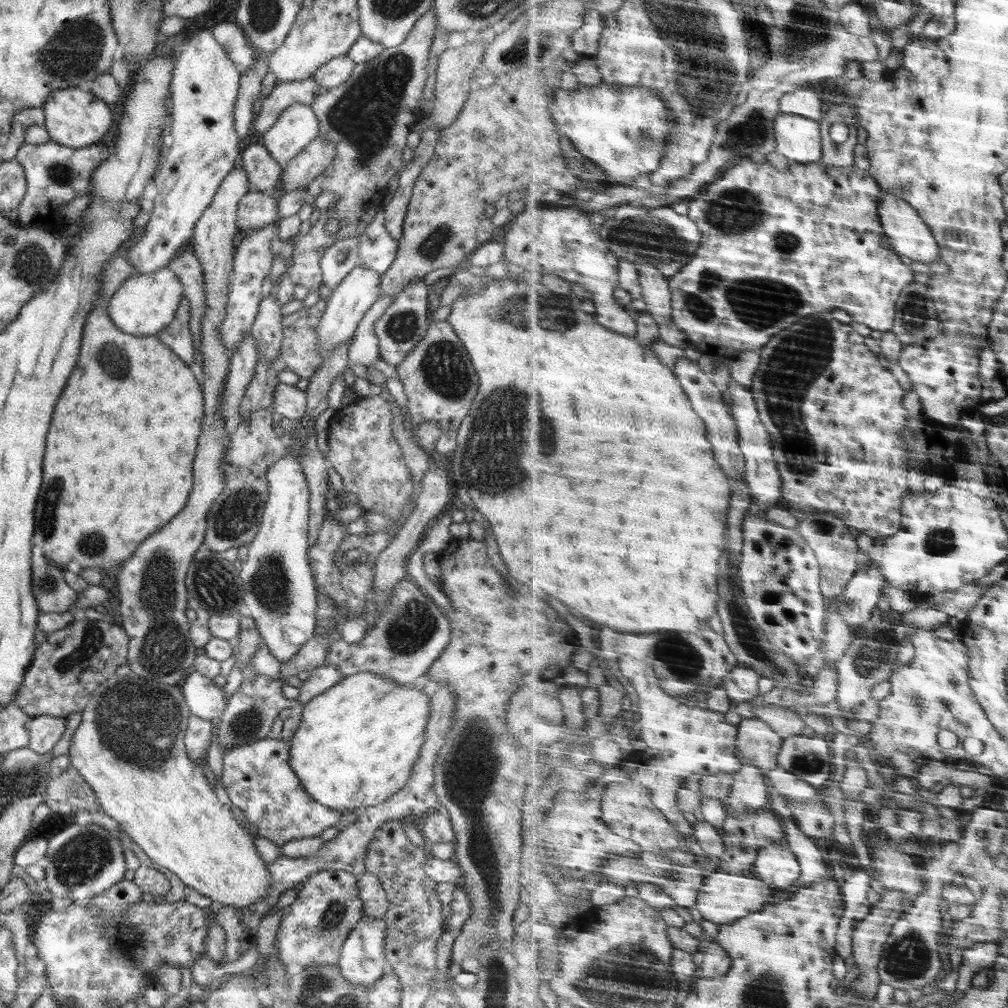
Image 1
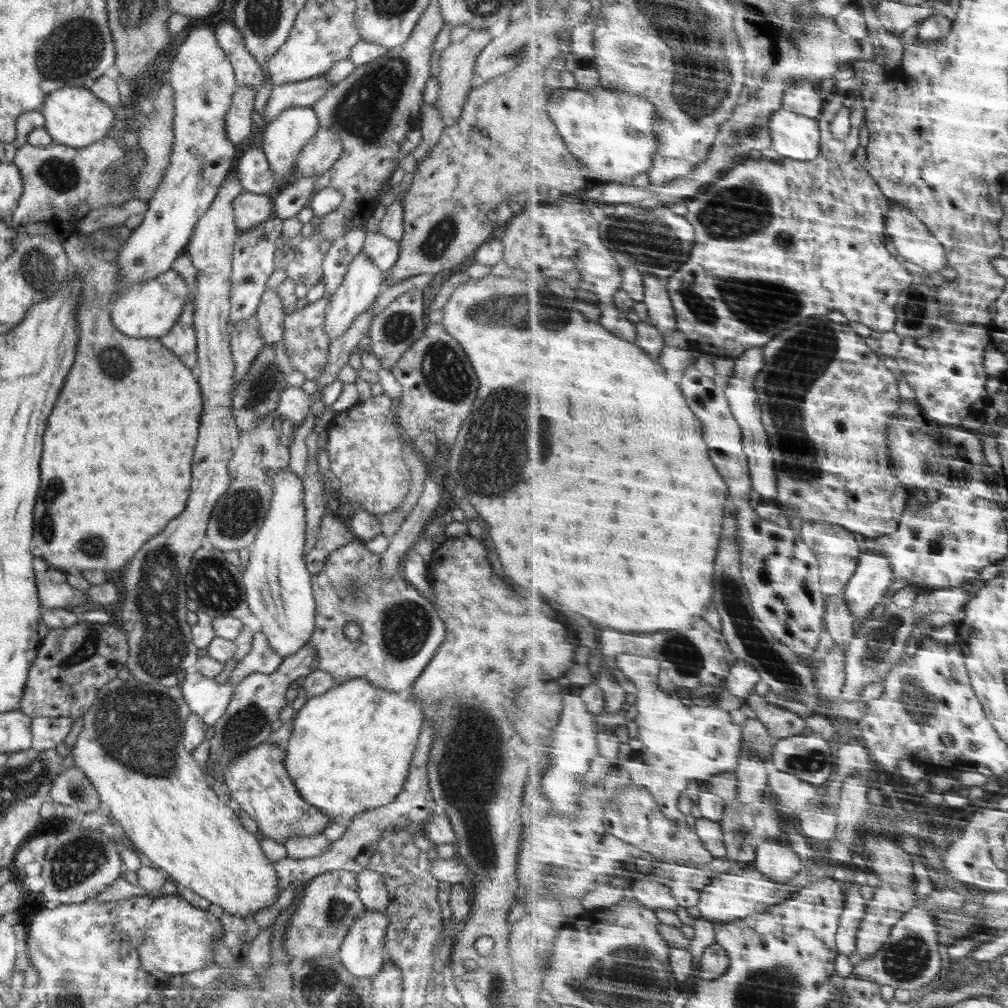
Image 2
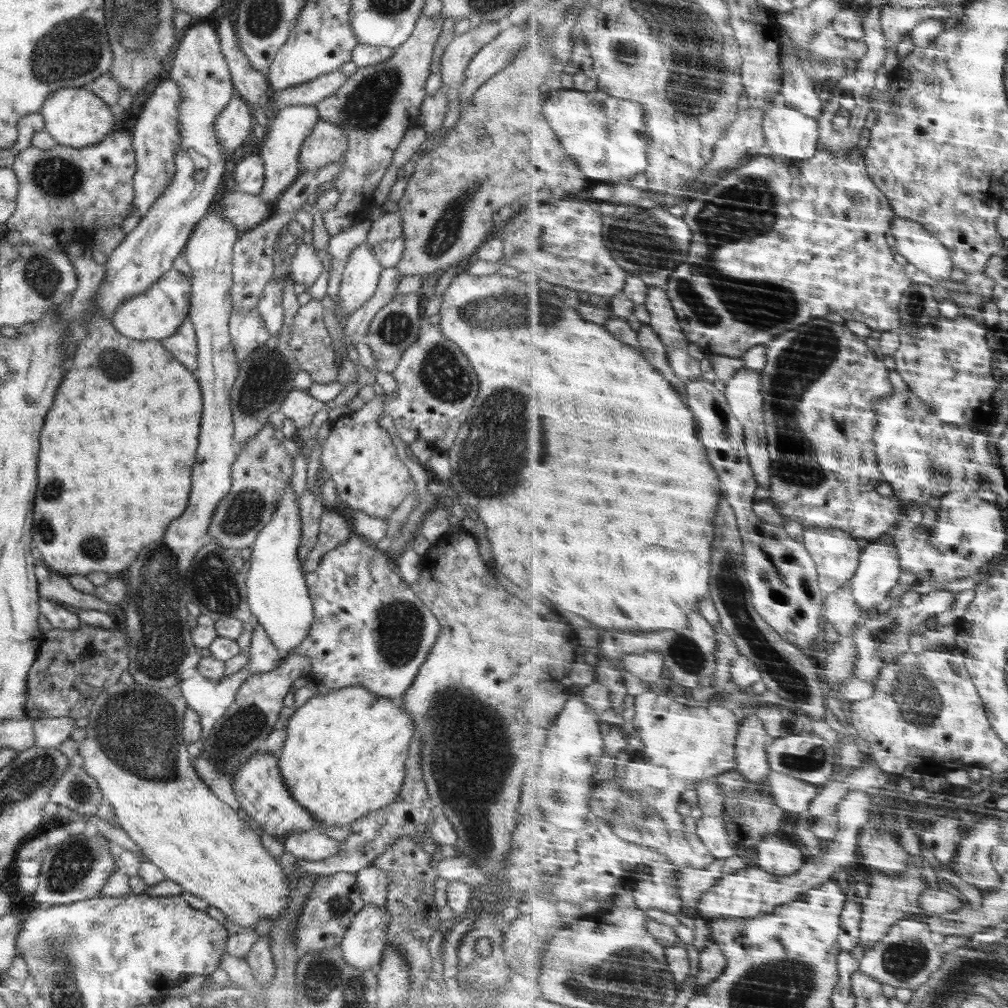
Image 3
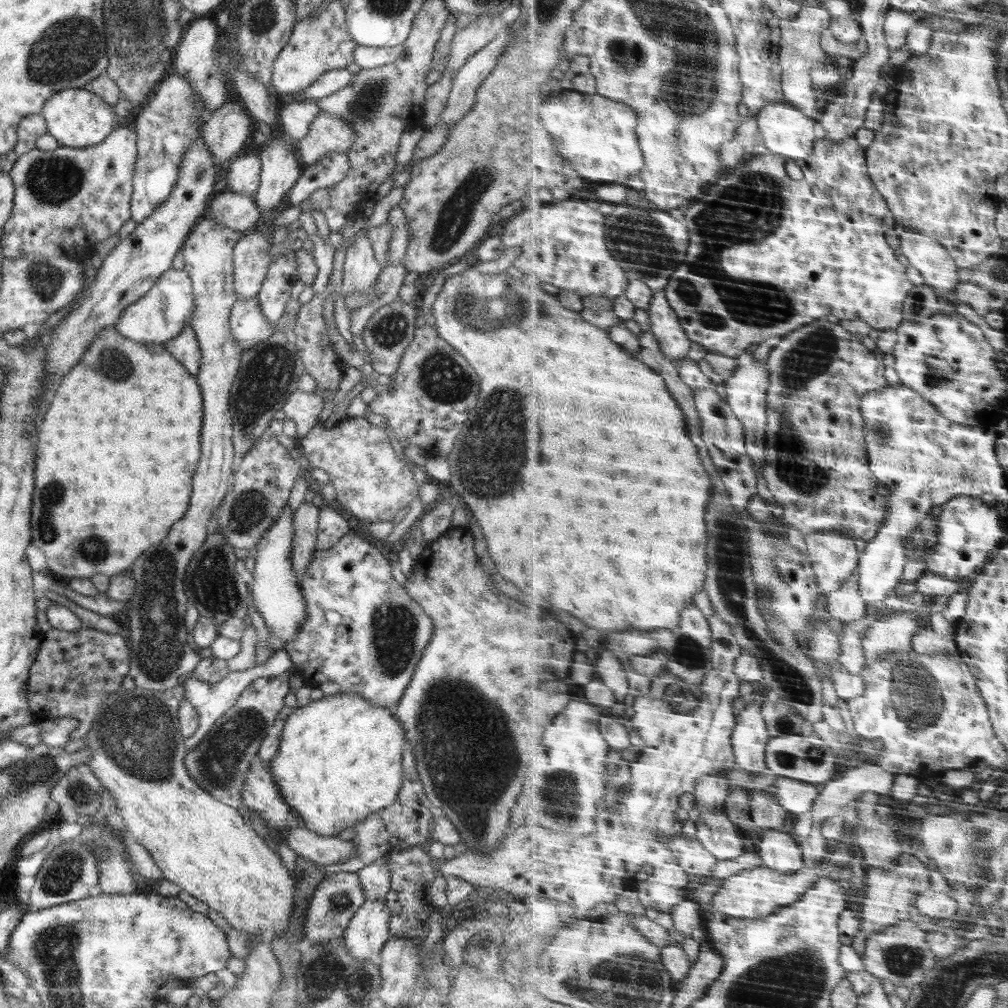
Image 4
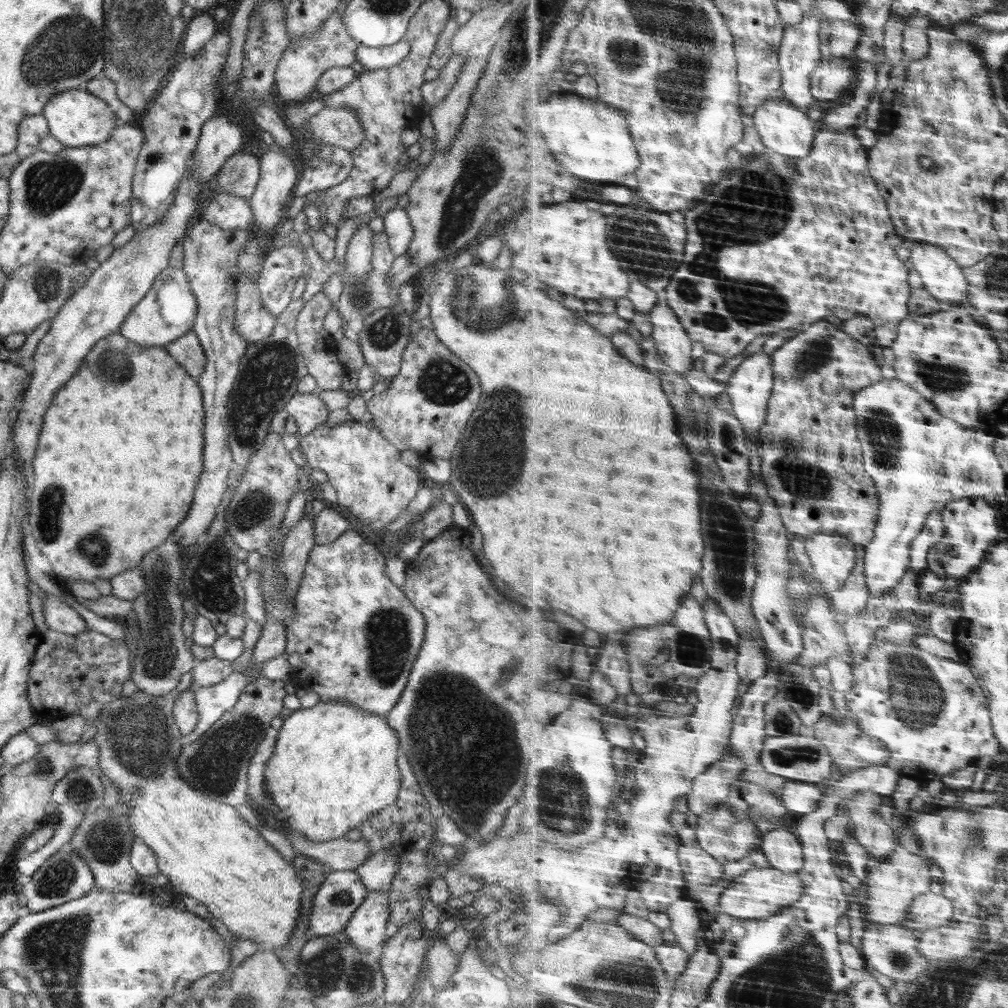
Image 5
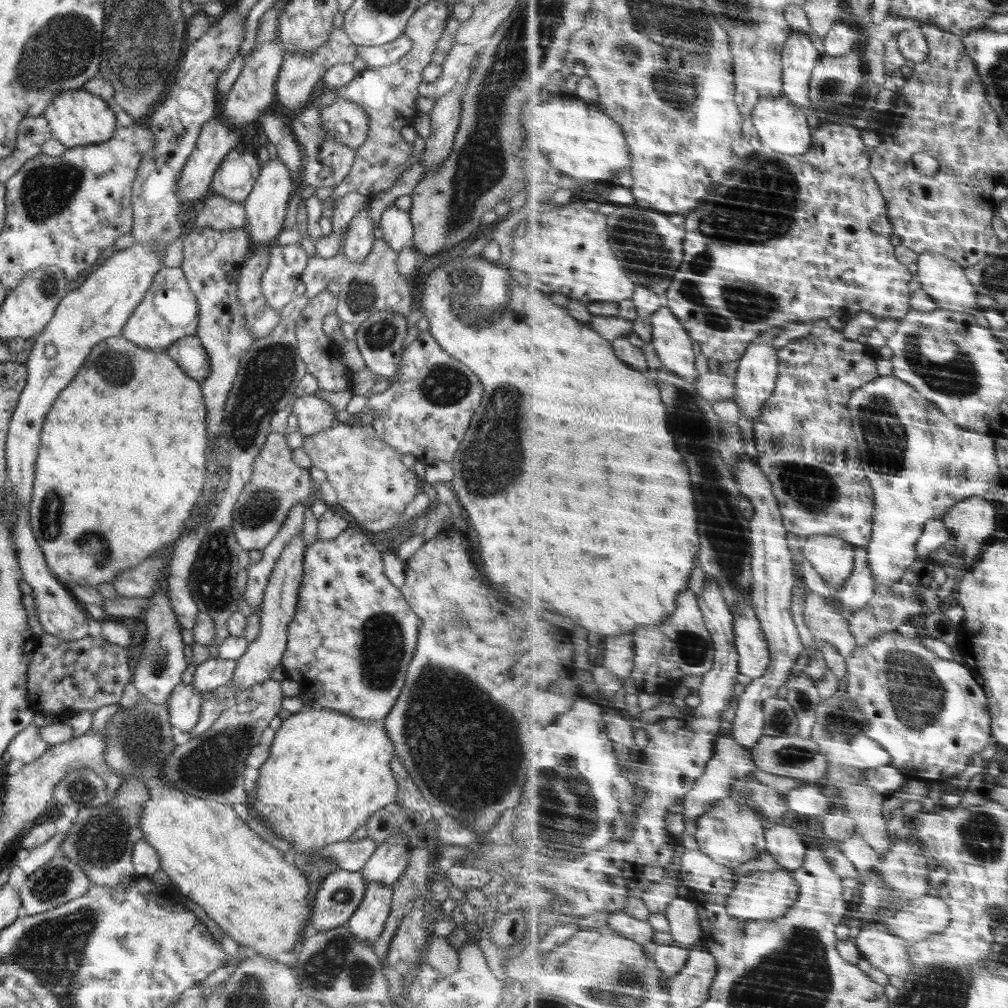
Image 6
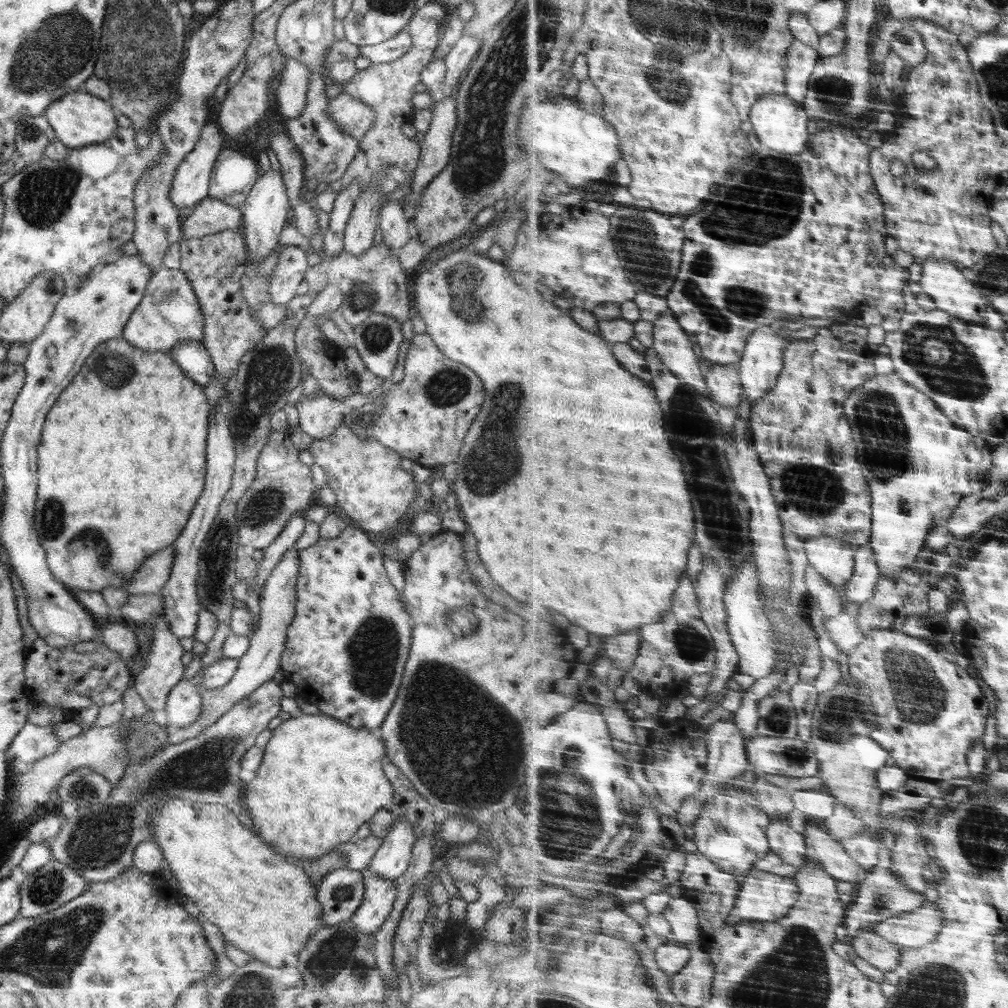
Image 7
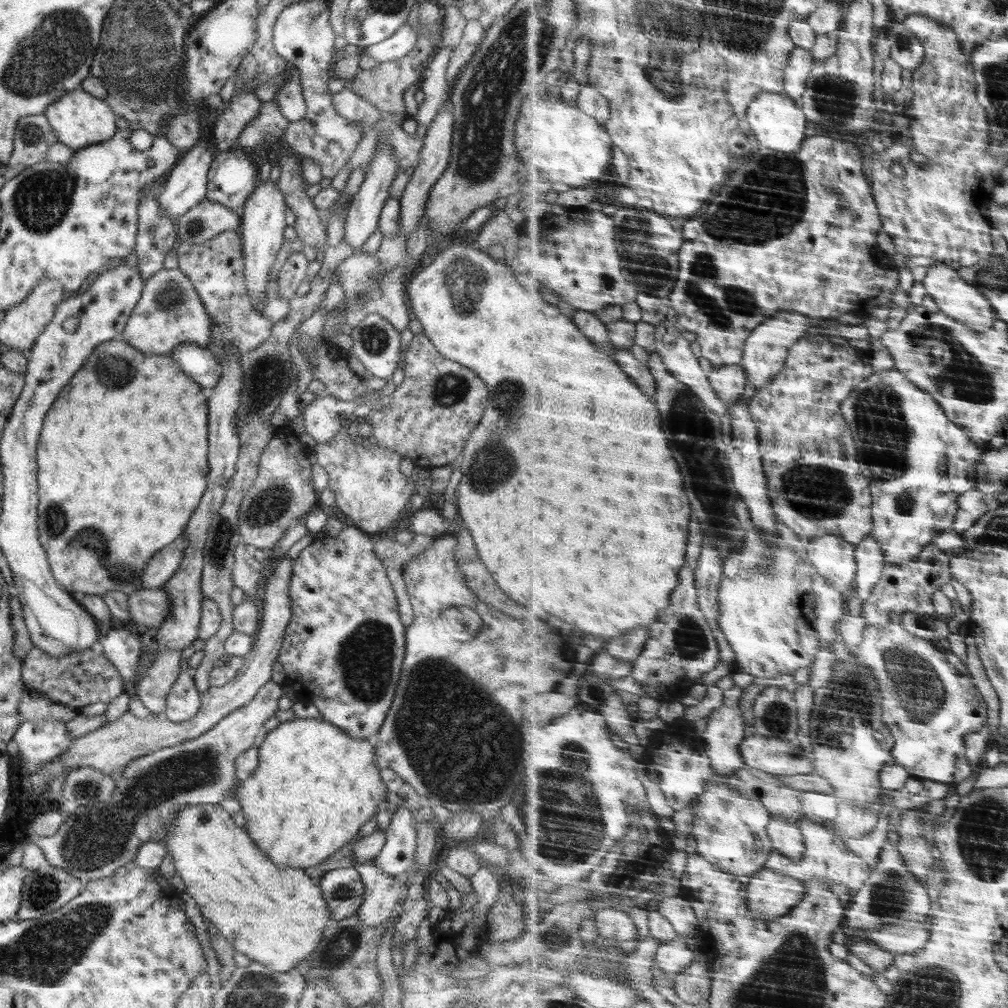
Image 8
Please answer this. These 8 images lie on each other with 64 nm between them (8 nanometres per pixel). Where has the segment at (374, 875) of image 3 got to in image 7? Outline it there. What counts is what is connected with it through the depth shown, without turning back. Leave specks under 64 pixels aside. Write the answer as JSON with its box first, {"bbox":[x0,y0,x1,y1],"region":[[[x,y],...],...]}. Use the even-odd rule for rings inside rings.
{"bbox":[368,819,415,881],"region":[[[398,819],[388,829],[382,844],[368,864],[368,870],[395,881],[408,871],[414,843],[415,834],[411,824],[406,819]]]}

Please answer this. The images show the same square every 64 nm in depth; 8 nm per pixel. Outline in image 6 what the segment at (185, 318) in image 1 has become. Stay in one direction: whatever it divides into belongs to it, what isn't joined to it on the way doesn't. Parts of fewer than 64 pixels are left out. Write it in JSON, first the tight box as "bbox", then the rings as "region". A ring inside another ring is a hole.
{"bbox":[166,335,210,384],"region":[[[196,335],[178,339],[166,351],[190,378],[200,384],[206,380],[210,370],[209,356]]]}

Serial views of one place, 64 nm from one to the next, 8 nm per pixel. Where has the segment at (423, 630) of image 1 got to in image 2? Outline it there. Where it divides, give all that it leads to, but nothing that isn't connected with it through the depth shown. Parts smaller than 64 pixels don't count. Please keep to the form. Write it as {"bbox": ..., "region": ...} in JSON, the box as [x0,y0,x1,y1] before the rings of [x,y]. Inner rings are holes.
{"bbox":[307,538,446,693],"region":[[[358,538],[352,539],[350,544],[334,549],[325,558],[323,569],[311,576],[312,591],[316,602],[315,628],[307,644],[316,649],[318,659],[320,659],[318,669],[332,675],[333,686],[361,676],[378,688],[406,693],[412,688],[422,670],[430,664],[440,644],[444,644],[446,625],[442,621],[441,614],[436,613],[434,604],[430,603],[429,598],[410,585],[402,575],[394,575],[390,577],[390,580],[382,580],[379,568],[379,555],[370,551],[364,541]],[[354,580],[360,588],[350,594],[348,589]],[[346,624],[360,626],[362,635],[356,642],[351,642],[344,635],[343,628]]]}

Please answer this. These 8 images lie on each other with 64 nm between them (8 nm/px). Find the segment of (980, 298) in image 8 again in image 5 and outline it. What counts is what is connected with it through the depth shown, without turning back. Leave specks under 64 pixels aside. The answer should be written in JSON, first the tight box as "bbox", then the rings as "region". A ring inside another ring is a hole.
{"bbox":[909,242,970,302],"region":[[[911,242],[911,257],[909,264],[912,268],[922,274],[921,279],[924,280],[926,288],[944,302],[966,302],[968,294],[970,294],[970,282],[968,277],[964,276],[964,267],[944,248],[926,243]]]}

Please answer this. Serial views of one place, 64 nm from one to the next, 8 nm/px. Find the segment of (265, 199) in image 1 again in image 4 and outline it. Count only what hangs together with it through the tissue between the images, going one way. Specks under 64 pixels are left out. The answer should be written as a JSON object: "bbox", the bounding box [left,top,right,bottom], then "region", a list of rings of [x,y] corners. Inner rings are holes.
{"bbox":[205,190,261,234],"region":[[[225,190],[210,200],[205,217],[244,234],[261,225],[261,210],[252,196]]]}

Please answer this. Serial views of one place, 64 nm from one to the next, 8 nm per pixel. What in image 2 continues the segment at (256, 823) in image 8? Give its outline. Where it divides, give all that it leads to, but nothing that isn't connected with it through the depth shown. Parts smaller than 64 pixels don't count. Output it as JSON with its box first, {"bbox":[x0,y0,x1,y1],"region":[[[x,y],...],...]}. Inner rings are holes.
{"bbox":[283,676,424,824],"region":[[[361,676],[333,686],[320,696],[310,697],[294,718],[283,762],[302,798],[334,822],[343,824],[365,810],[390,804],[407,779],[424,722],[424,714],[420,714],[422,710],[412,698],[409,691],[400,693],[378,688]]]}

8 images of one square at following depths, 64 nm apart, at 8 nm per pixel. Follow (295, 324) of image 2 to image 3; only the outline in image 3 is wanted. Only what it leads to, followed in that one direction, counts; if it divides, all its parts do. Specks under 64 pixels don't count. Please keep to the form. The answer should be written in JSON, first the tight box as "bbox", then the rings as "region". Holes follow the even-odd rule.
{"bbox":[290,299,339,384],"region":[[[311,299],[310,302],[302,305],[294,316],[291,326],[290,346],[299,367],[310,374],[312,382],[330,384],[337,381],[339,365],[337,365],[336,352],[332,348],[332,339],[324,325],[323,314],[324,306],[319,300]]]}

